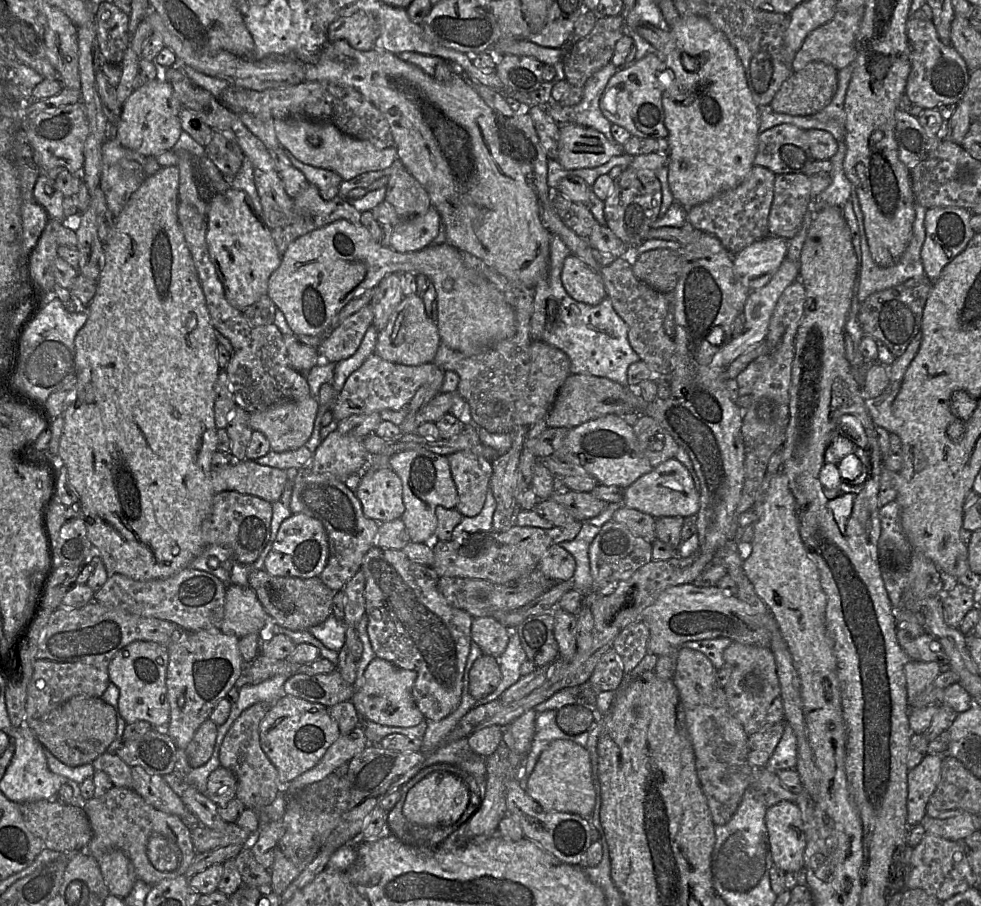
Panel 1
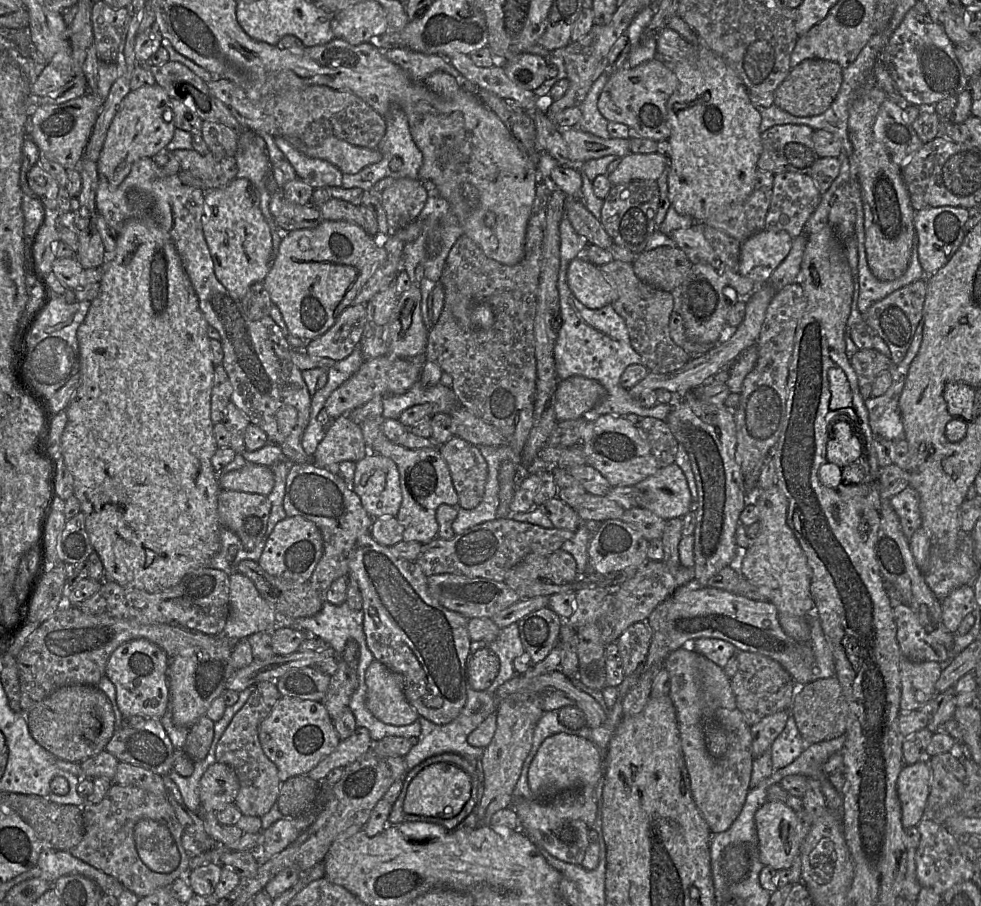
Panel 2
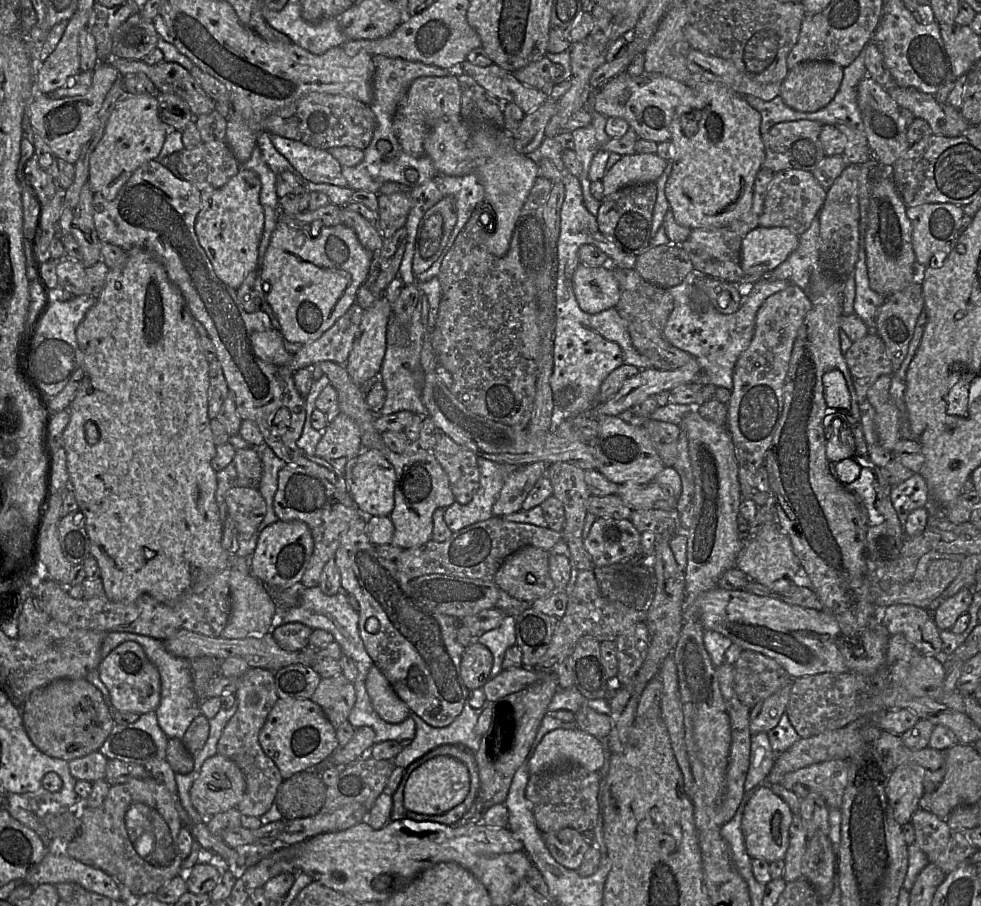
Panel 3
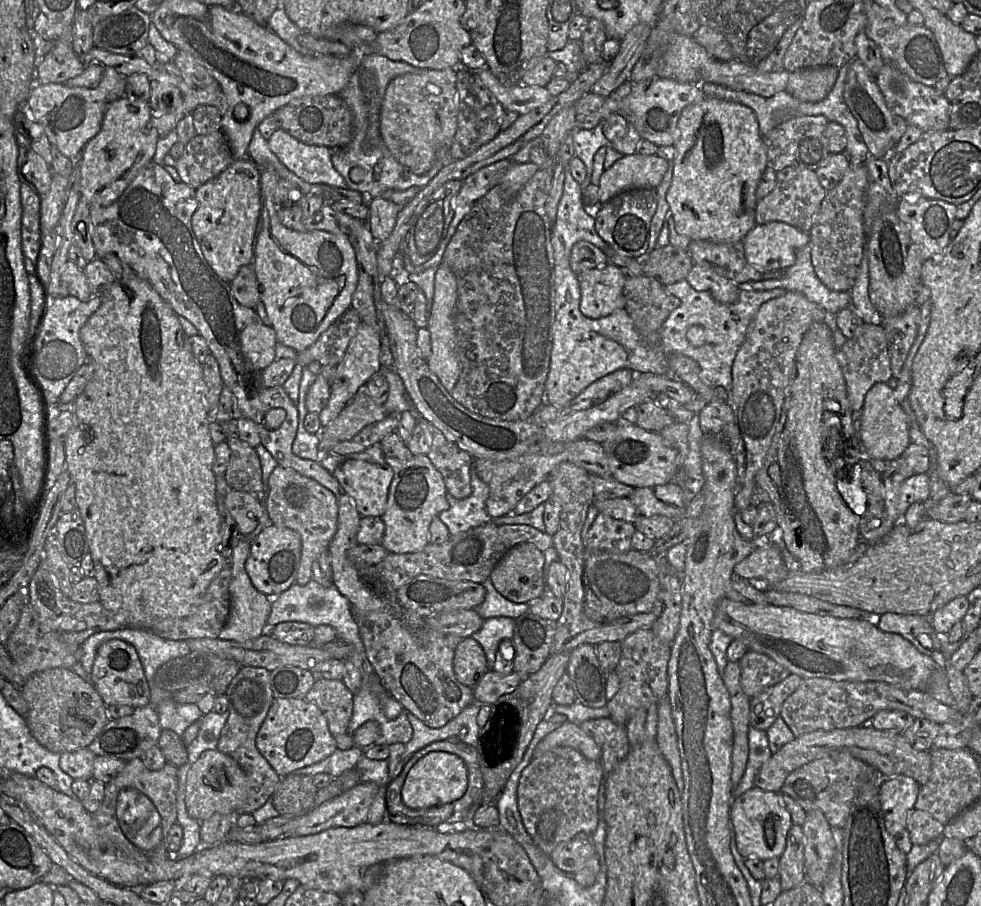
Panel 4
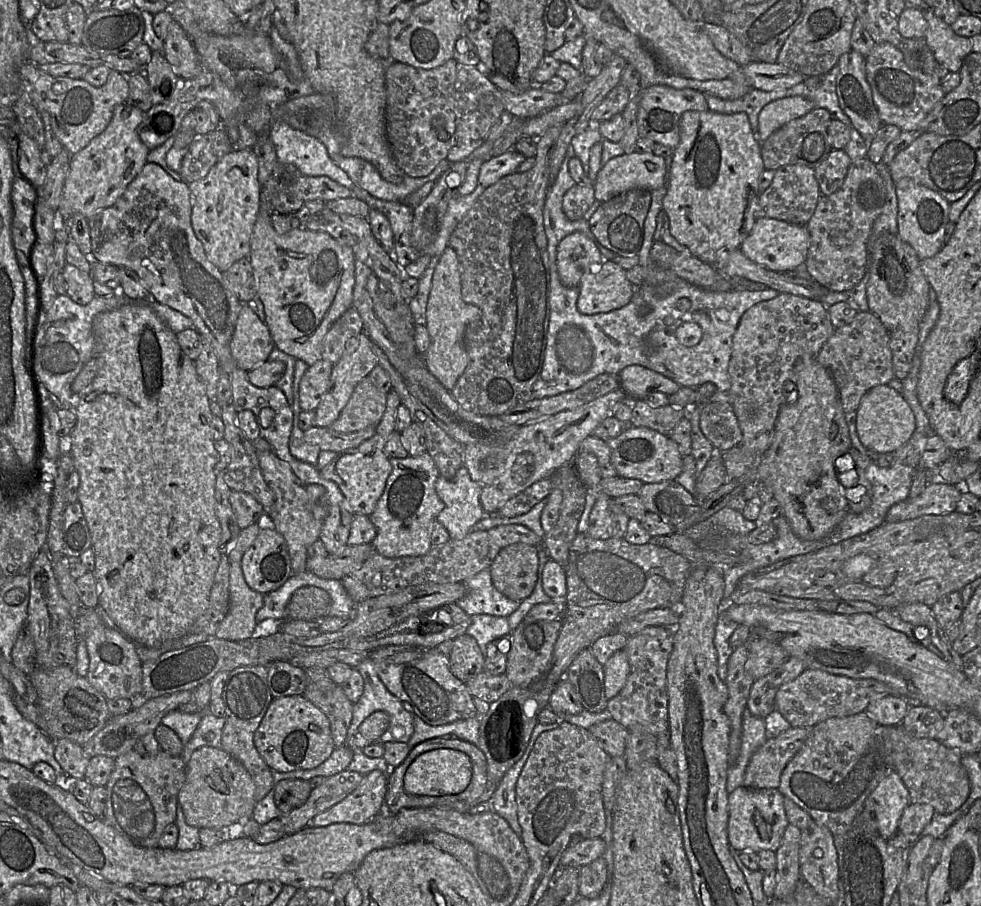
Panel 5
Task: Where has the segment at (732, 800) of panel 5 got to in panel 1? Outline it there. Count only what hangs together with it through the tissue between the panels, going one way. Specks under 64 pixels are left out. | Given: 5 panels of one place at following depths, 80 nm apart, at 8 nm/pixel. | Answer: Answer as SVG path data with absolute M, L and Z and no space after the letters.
M782 801L767 808L765 824L774 866L785 872L803 869L806 825L797 804Z

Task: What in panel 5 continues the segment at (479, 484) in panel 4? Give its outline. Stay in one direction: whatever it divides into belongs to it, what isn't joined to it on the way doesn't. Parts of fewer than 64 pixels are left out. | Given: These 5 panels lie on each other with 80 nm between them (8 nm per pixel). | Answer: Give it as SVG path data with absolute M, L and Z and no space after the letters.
M462 466L453 479L449 480L440 475L435 483L435 490L445 505L436 520L446 528L451 540L464 539L472 531L473 526L485 517L485 511L480 502L481 485L473 481L467 468Z

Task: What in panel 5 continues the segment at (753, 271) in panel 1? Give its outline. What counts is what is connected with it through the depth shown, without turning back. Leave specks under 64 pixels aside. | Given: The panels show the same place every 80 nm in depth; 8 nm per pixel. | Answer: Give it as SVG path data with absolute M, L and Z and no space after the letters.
M758 218L740 249L747 258L760 266L776 272L793 272L806 261L809 243L810 234L805 225L791 224L775 218Z

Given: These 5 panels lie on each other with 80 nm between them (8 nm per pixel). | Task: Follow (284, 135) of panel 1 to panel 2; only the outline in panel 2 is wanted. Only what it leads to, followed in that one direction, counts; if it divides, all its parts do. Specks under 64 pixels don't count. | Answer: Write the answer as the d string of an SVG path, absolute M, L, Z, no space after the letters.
M334 136L326 138L317 147L308 147L299 140L286 140L304 155L333 164L342 174L356 174L363 168L380 162L383 157L377 149L354 146Z

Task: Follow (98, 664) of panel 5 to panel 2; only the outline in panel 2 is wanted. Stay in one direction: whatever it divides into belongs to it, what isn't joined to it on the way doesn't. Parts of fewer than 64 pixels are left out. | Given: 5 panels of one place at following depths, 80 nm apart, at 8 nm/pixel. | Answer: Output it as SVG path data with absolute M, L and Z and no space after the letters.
M146 639L126 642L111 654L105 676L116 688L116 702L123 717L142 716L145 719L161 719L168 709L169 702L167 667L166 653Z

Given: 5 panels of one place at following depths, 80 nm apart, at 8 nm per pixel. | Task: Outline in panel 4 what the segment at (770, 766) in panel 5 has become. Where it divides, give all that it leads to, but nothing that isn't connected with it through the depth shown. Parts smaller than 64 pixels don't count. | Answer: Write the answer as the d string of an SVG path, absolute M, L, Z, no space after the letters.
M868 722L862 726L817 730L795 737L794 740L772 754L769 760L763 764L756 775L754 786L765 791L781 792L785 779L790 773L837 749L848 751L855 758L873 766L885 777L903 774L914 778L920 785L923 785L931 775L931 755L929 751L915 749L903 732L878 730Z

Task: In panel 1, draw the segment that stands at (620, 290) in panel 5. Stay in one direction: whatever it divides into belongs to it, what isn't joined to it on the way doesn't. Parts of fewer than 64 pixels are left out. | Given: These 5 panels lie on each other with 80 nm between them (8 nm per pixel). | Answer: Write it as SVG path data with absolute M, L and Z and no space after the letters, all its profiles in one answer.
M572 253L564 261L562 281L569 295L585 304L598 305L607 297L602 277Z

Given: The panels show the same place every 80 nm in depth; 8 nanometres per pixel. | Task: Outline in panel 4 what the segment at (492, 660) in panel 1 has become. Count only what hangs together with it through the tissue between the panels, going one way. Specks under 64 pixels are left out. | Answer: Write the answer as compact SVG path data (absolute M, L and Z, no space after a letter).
M466 637L454 651L454 674L461 684L473 689L479 679L488 671L484 650L478 641L472 637Z

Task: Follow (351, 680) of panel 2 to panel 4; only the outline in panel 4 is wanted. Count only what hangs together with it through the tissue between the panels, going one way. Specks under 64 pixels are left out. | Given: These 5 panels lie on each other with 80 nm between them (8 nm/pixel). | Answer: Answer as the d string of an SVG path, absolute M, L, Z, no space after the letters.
M317 679L305 695L305 700L316 705L328 722L332 736L346 733L353 711L354 694L342 680Z

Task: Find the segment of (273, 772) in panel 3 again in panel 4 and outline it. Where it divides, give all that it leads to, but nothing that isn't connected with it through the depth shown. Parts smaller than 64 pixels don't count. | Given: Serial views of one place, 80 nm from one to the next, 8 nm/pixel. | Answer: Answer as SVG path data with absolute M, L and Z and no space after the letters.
M242 667L228 685L224 695L229 702L229 716L222 728L217 750L234 759L245 772L247 797L239 815L252 814L272 796L281 779L256 746L257 733L275 699L270 686L270 671L262 667Z

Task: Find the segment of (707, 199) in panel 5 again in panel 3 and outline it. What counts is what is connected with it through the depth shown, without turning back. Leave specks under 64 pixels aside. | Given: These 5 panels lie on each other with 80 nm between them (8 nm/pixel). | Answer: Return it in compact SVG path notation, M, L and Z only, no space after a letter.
M700 81L689 85L689 87L687 93L680 100L679 105L675 108L671 122L670 142L673 148L673 157L671 159L672 171L666 183L665 195L670 205L669 209L672 210L674 218L678 224L690 229L727 227L742 215L747 214L752 207L755 178L765 160L765 150L760 132L761 115L747 103L744 96L732 91L720 83Z

